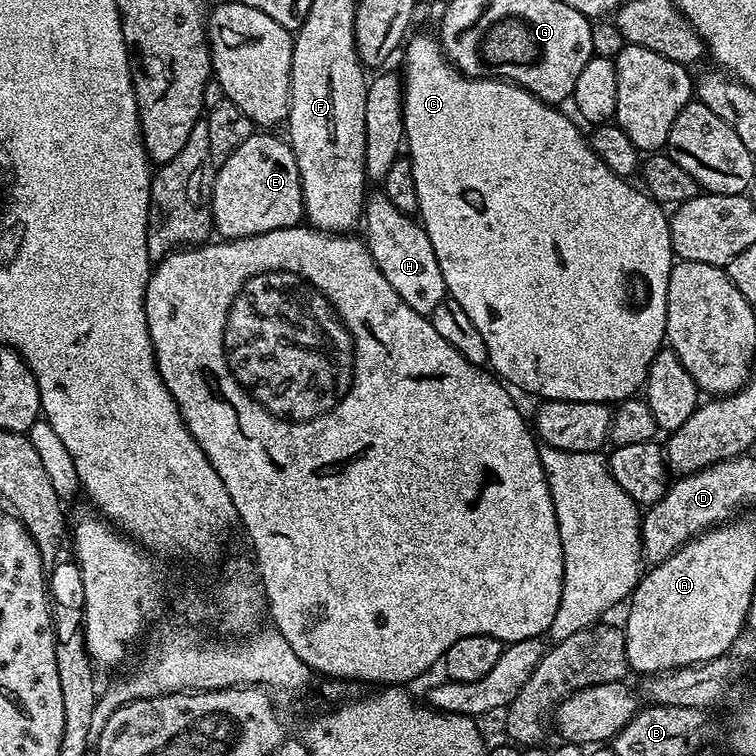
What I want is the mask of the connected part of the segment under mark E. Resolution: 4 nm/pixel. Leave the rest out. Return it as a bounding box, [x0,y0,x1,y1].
[212,131,304,240]

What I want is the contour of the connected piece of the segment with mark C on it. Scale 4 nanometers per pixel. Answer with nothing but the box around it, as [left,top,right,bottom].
[402,35,674,406]

